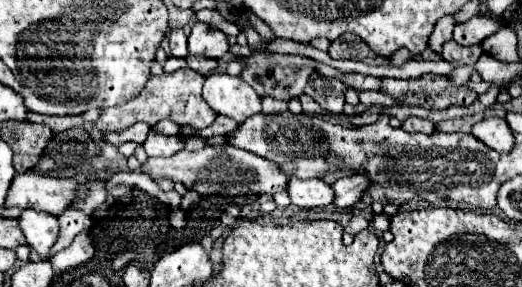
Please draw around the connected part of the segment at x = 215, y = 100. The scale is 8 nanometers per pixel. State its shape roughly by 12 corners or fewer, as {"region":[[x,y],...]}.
{"region":[[206,76],[202,98],[238,124],[260,96],[238,76]]}

